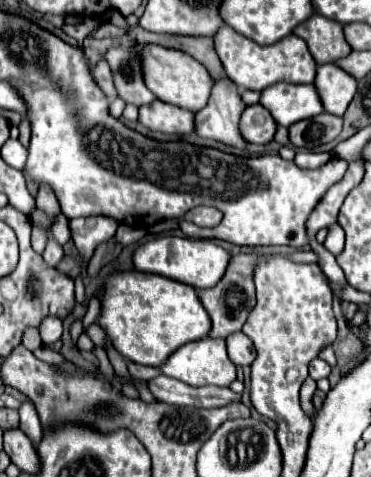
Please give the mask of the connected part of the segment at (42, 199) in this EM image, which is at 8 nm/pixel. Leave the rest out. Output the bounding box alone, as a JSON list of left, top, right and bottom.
[37,184,61,220]

